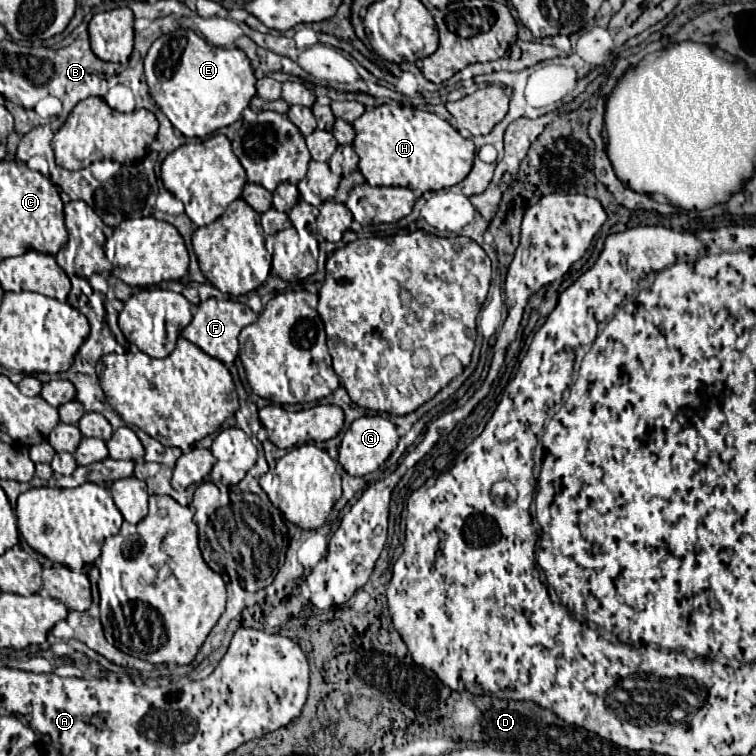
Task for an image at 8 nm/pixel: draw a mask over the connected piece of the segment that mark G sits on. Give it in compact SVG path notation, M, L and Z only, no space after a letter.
M363 416L357 418L349 430L345 432L341 446L339 446L339 464L343 466L343 470L349 476L365 476L369 472L375 472L389 456L391 452L397 448L399 442L399 434L397 428L391 420L383 418L383 416Z

